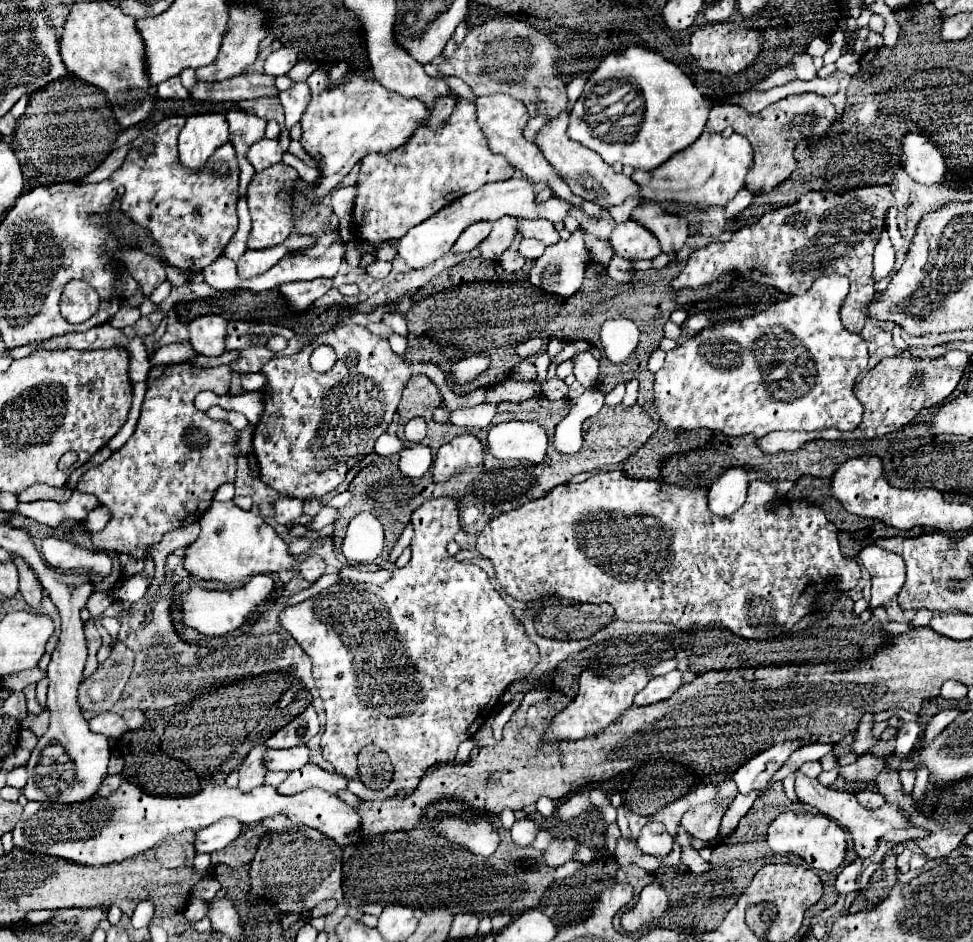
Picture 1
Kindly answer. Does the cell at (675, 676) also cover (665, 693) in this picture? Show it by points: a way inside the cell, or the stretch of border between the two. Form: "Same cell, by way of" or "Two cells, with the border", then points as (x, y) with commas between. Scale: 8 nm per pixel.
Same cell, by way of (667, 685)

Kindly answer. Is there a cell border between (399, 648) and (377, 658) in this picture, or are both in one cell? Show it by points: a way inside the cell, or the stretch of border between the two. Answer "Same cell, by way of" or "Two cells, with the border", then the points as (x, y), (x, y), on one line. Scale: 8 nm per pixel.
Same cell, by way of (382, 665)

